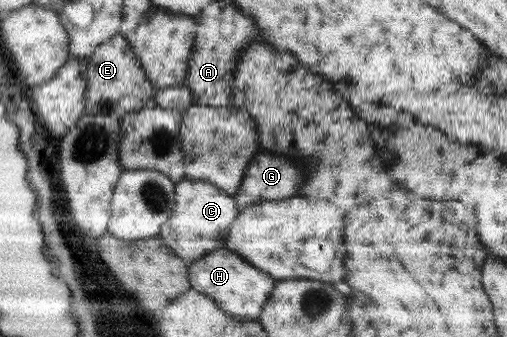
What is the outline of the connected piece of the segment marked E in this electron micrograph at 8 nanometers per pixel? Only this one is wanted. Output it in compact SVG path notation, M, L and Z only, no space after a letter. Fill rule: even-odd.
M116 33L108 41L99 44L84 61L87 72L84 115L108 115L119 119L123 113L136 112L152 101L156 89L148 82L141 64L121 34Z

